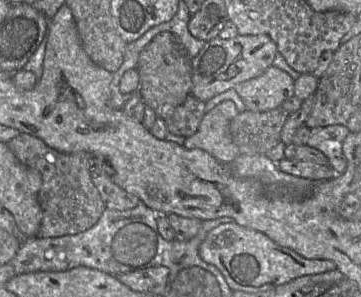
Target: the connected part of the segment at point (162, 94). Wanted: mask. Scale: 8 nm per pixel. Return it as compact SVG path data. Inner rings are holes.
M162 32L141 51L138 66L135 68L140 76L140 92L145 103L160 118L165 118L182 104L192 90L192 59L185 47L171 32Z

